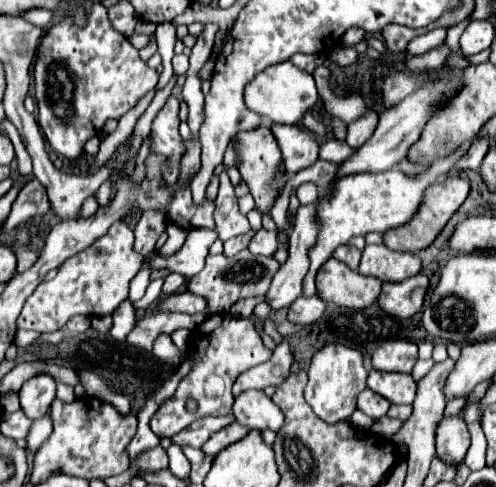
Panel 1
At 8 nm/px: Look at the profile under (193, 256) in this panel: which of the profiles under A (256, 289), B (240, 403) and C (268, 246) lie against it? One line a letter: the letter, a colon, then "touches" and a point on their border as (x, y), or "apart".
A: touches (201, 270)
B: apart
C: apart

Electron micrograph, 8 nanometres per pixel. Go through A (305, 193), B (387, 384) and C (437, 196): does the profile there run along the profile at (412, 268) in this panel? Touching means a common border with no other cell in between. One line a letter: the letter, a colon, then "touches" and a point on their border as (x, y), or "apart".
A: apart
B: apart
C: touches (399, 250)

